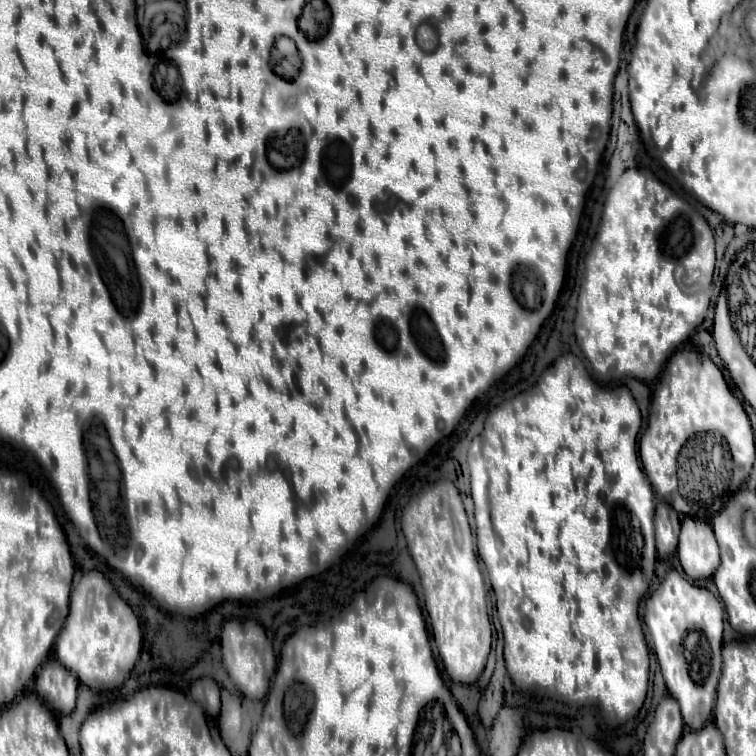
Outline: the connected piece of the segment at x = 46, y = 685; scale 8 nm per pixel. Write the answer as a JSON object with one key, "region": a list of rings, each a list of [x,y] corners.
{"region":[[[50,655],[36,673],[36,691],[54,713],[64,715],[74,709],[78,679],[54,655]]]}

